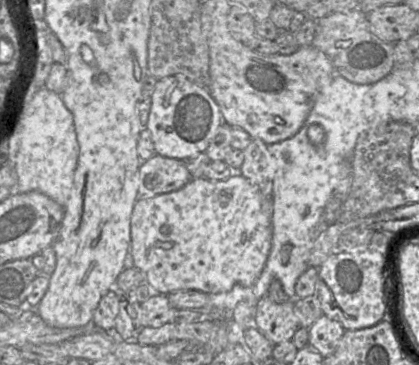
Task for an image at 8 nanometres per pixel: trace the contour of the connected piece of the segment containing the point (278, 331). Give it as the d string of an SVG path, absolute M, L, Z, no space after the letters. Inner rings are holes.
M268 296L256 303L254 325L274 345L283 341L291 341L300 327L294 312L293 300L276 303Z

